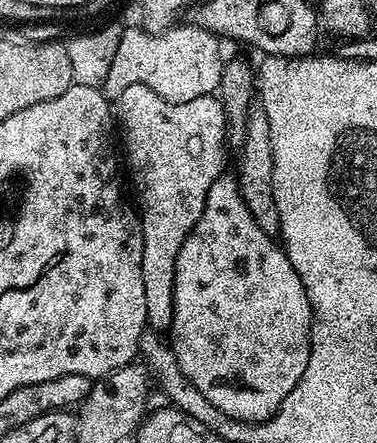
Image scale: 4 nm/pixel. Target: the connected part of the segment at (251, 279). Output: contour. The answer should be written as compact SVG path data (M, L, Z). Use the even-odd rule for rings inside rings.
M217 175L216 181L210 186L202 214L178 250L178 258L174 266L174 318L170 329L170 347L173 356L176 357L176 365L179 366L180 373L215 408L222 410L231 420L240 420L243 424L261 424L278 411L286 394L290 394L290 390L294 390L294 386L298 386L302 374L306 374L306 362L310 362L310 350L312 349L312 304L308 301L308 291L304 288L302 278L298 278L298 270L294 270L283 247L273 237L267 236L262 230L262 226L258 226L258 222L254 222L254 214L250 214L240 193L237 177L224 175Z

